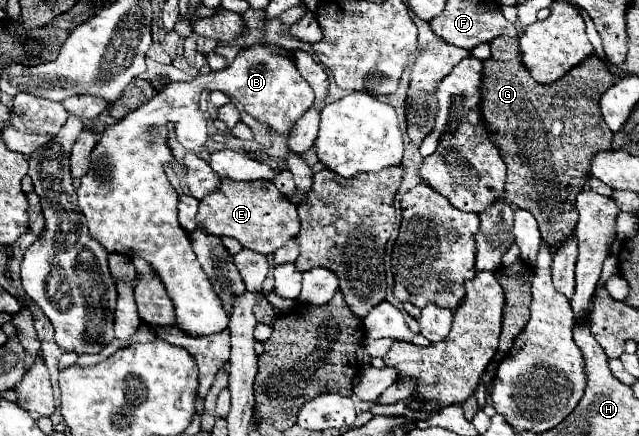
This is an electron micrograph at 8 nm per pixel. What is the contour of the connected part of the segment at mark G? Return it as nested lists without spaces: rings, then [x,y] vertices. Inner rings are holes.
[[[501,35],[493,39],[491,57],[483,61],[483,71],[485,71],[485,99],[483,99],[485,123],[489,123],[489,129],[493,131],[491,137],[499,145],[501,157],[507,165],[505,199],[521,209],[531,211],[539,223],[543,241],[549,245],[559,245],[561,239],[565,239],[569,231],[573,231],[577,225],[579,215],[575,209],[575,197],[579,191],[583,191],[583,185],[591,177],[589,175],[591,157],[611,149],[613,131],[609,131],[607,123],[601,121],[599,97],[615,83],[615,77],[609,73],[601,57],[589,55],[589,59],[583,59],[583,63],[573,67],[573,71],[569,71],[569,75],[561,77],[557,83],[549,85],[537,83],[521,63],[519,35],[515,37]],[[553,121],[563,121],[563,131],[553,131],[551,127]]]

